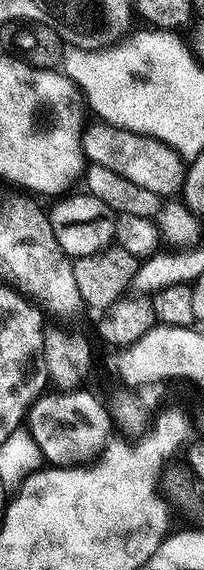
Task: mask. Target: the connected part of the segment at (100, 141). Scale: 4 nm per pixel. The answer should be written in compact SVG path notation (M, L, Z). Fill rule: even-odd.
M89 123L80 134L84 158L88 164L97 163L106 166L107 169L114 170L115 174L129 179L138 187L153 191L161 198L172 198L179 193L184 184L186 164L174 149L154 138L119 128L113 124L95 123Z

